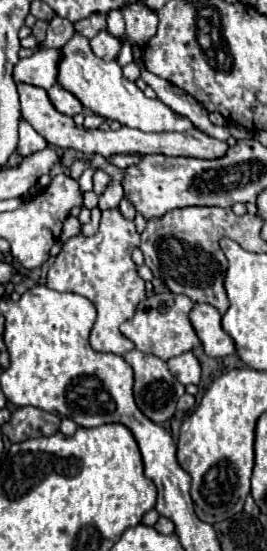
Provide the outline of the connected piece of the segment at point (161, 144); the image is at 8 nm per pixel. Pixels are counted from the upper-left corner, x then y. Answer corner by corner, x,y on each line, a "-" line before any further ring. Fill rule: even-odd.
18,84
18,94
20,94
20,106
22,106
22,118
40,134
48,140
48,144
56,146
56,148
72,148
78,150
86,156
92,154
102,154
104,158
110,154
164,154
164,156
192,156
192,158
204,158
204,160
214,160
214,158
222,158
228,152
228,144
210,136
204,136
202,132
196,132
194,128
188,132
160,132
160,134
146,134
134,128
126,128
122,126
120,130
86,130
84,126
78,126
70,116
60,114
46,90
32,86
32,84

